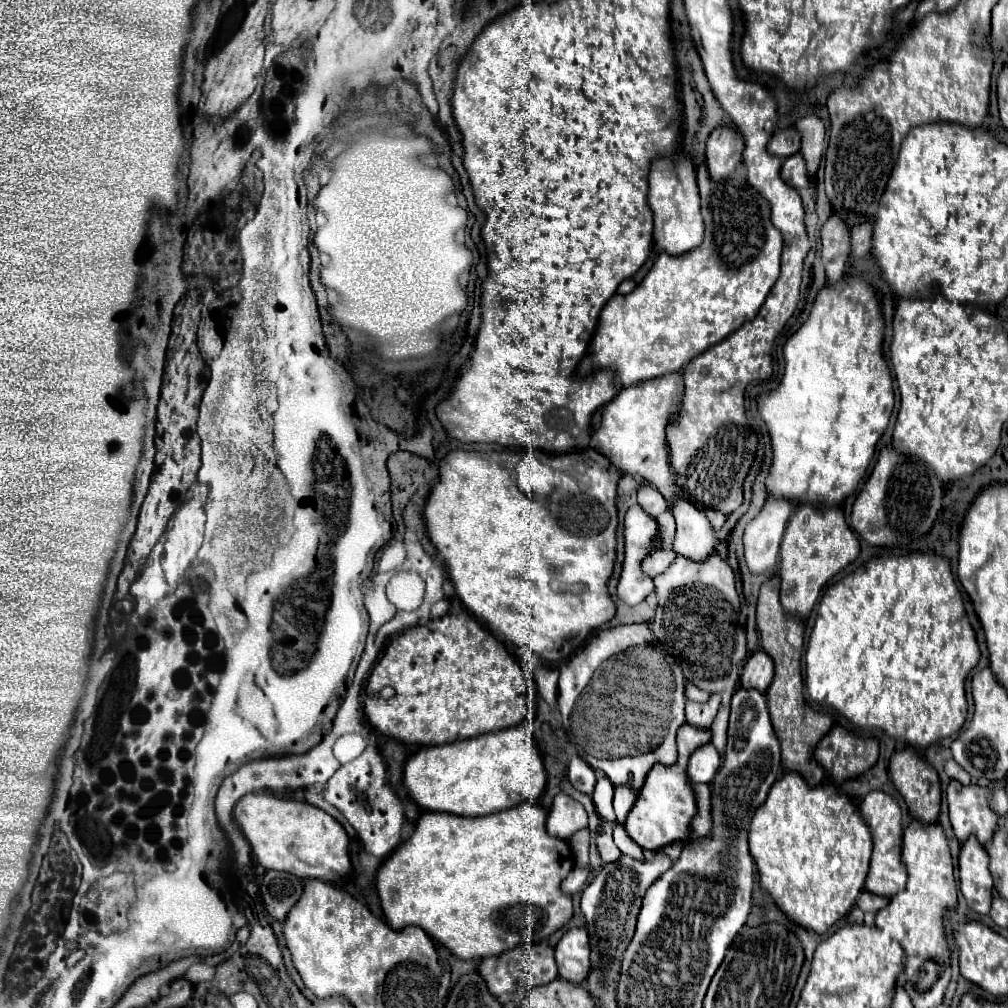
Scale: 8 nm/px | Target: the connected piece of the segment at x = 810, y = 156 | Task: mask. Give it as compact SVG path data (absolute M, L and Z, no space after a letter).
M807 115L807 117L801 117L795 127L803 135L801 153L803 153L805 161L807 161L809 175L815 175L817 173L817 167L819 167L819 161L821 161L821 155L823 155L825 123L817 115Z

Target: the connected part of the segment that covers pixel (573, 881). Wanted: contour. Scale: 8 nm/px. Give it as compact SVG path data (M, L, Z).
M575 867L575 869L567 875L567 879L563 881L563 891L565 891L567 895L577 893L577 891L585 885L587 875L589 875L589 869L587 869L587 867Z

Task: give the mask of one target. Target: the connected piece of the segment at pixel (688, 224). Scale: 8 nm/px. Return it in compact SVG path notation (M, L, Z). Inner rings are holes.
M675 151L671 159L653 161L649 175L649 207L653 209L653 243L659 253L685 255L703 241L703 217L699 211L699 191L693 165Z

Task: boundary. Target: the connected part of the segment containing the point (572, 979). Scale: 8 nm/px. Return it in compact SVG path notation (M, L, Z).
M569 929L555 947L557 977L571 985L581 985L591 969L589 935L585 929Z

